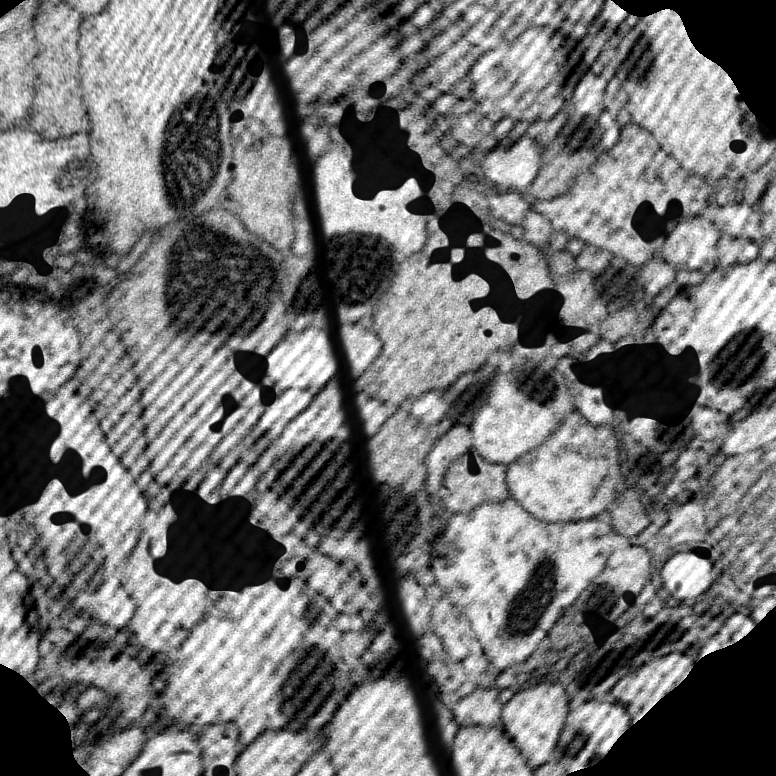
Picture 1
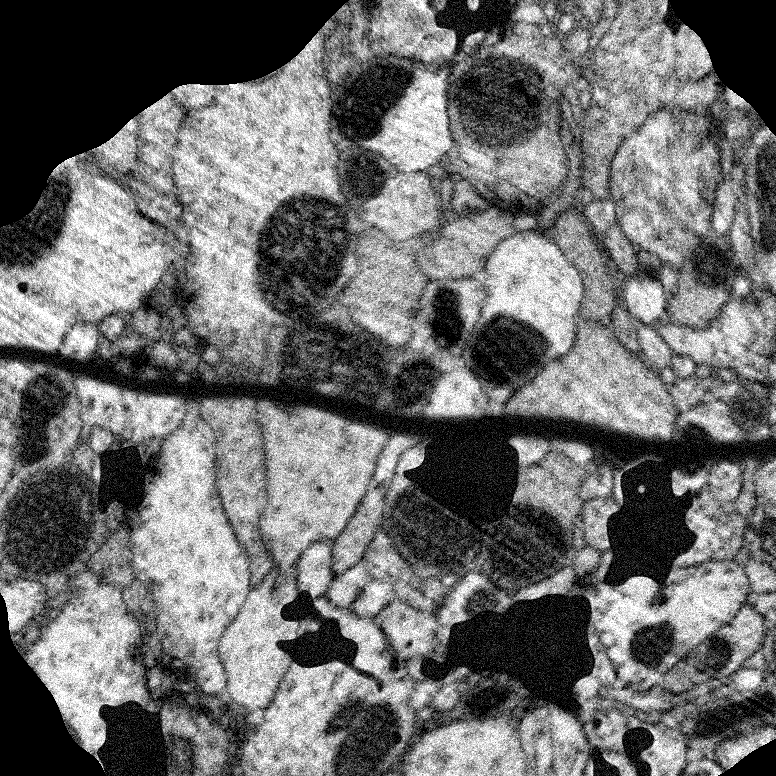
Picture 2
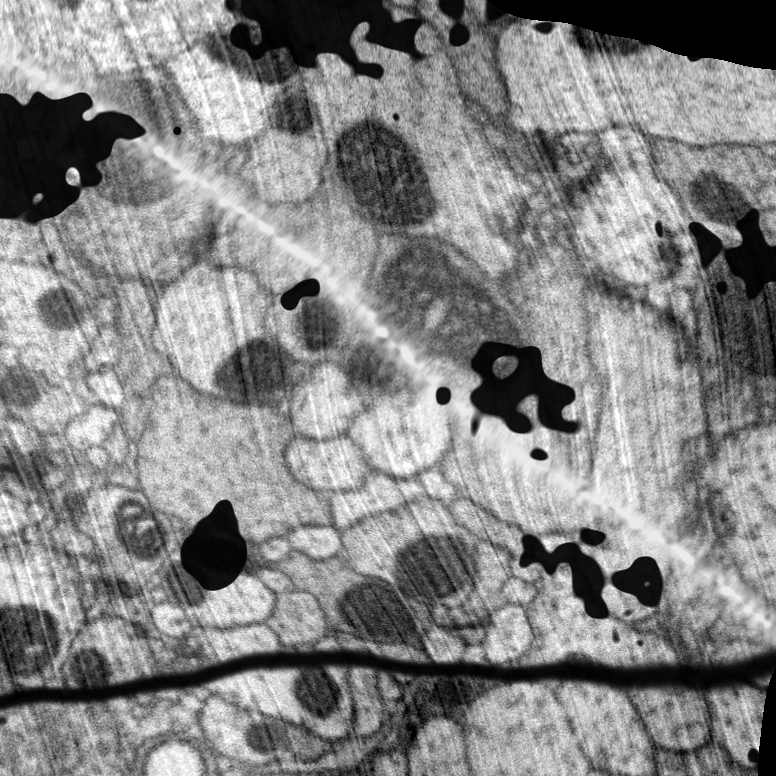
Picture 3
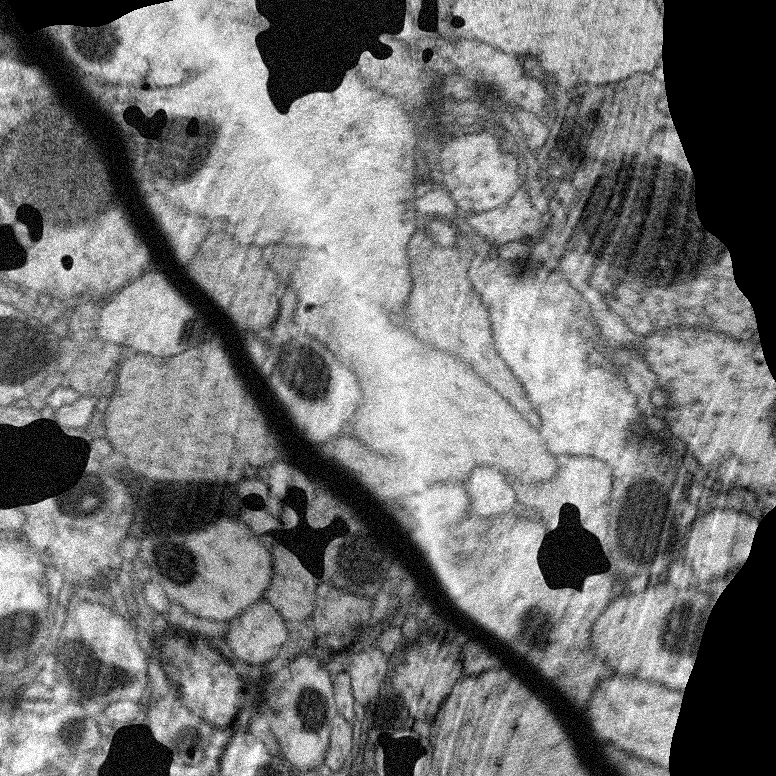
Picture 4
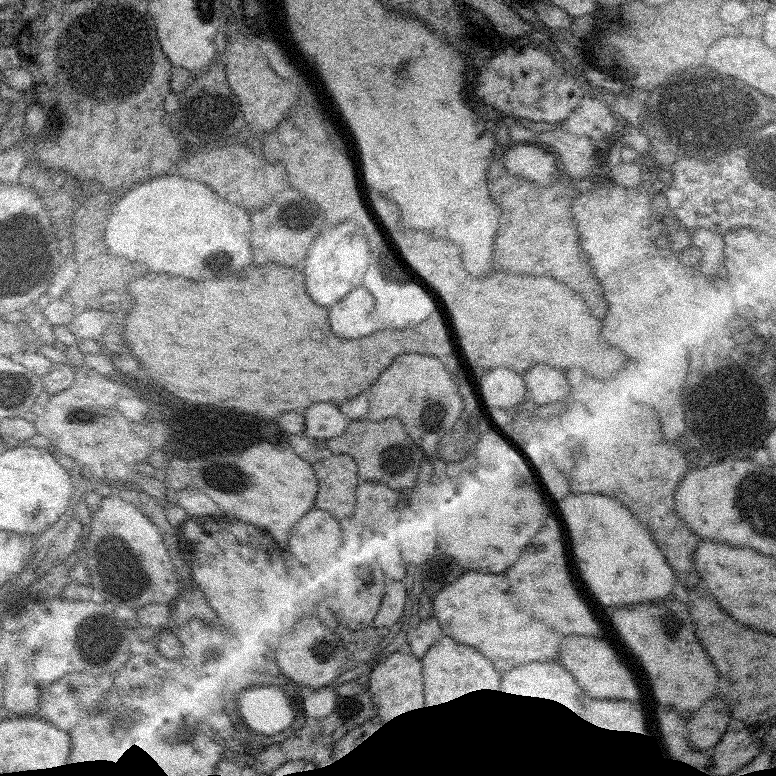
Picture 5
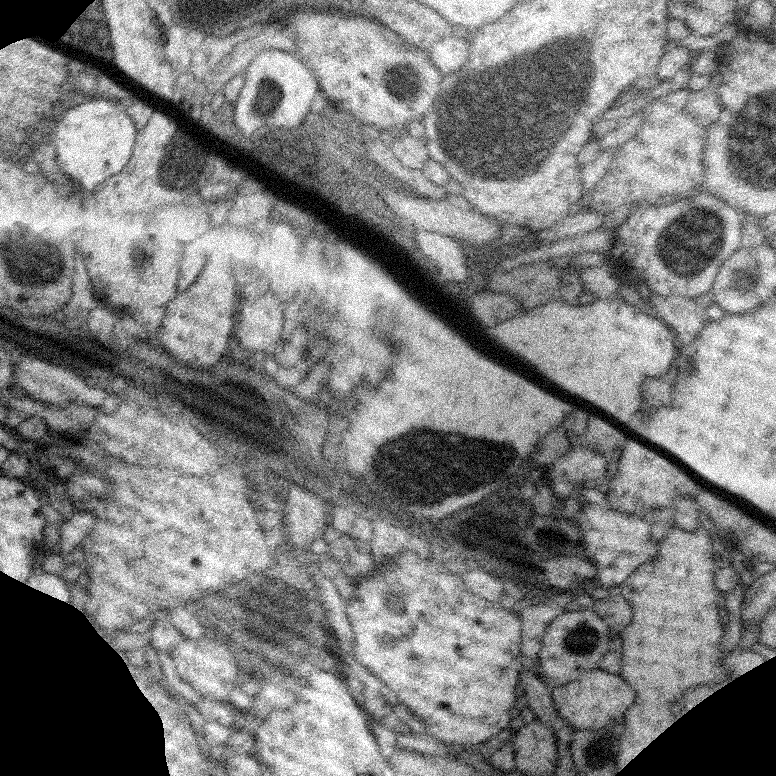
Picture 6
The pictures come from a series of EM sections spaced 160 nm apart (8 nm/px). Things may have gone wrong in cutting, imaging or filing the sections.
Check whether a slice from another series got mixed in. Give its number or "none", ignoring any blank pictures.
6

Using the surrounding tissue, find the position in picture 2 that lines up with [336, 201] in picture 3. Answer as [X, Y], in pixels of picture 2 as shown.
[366, 263]

